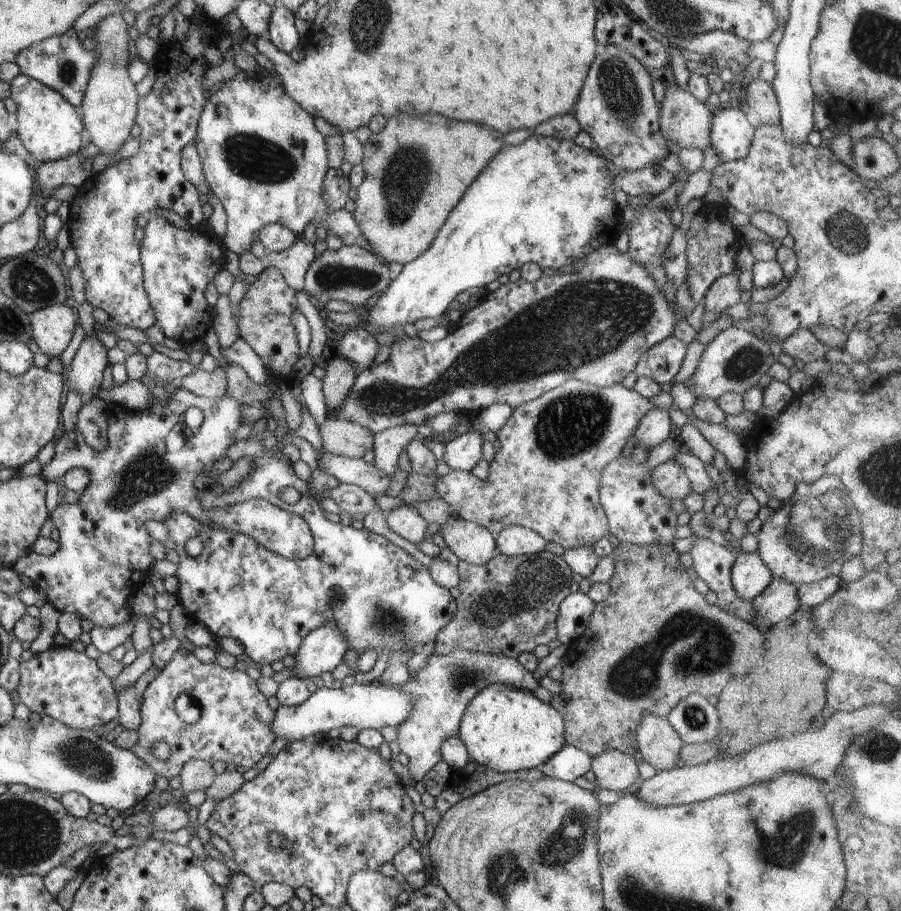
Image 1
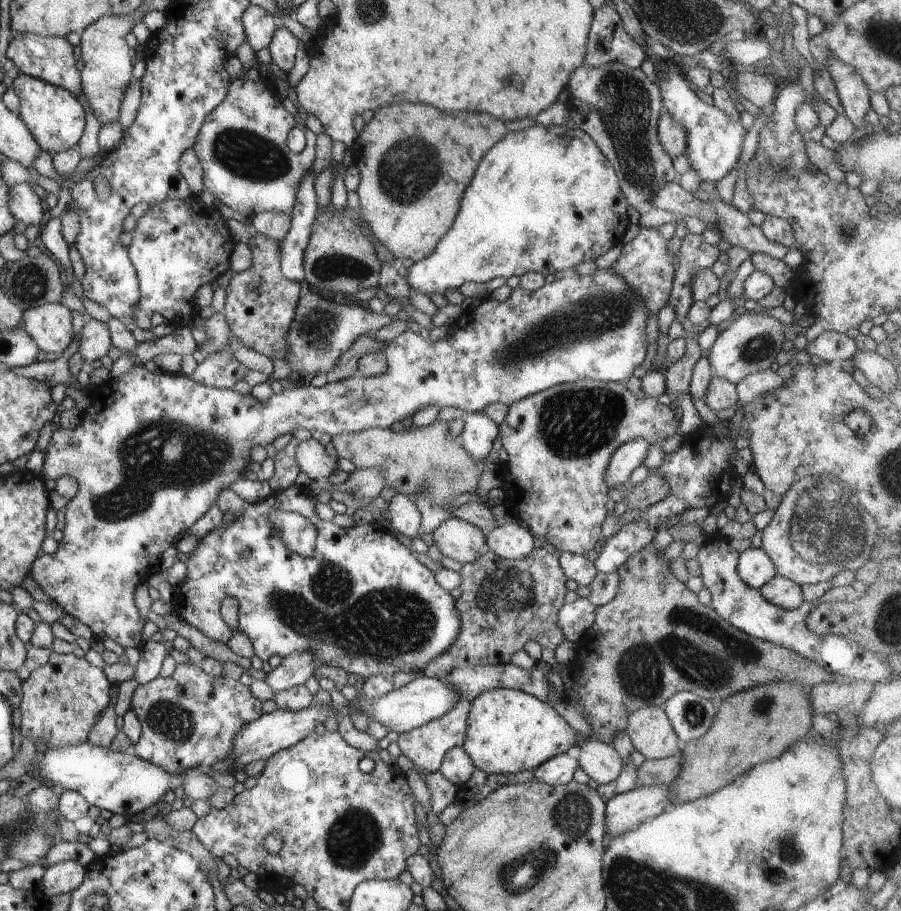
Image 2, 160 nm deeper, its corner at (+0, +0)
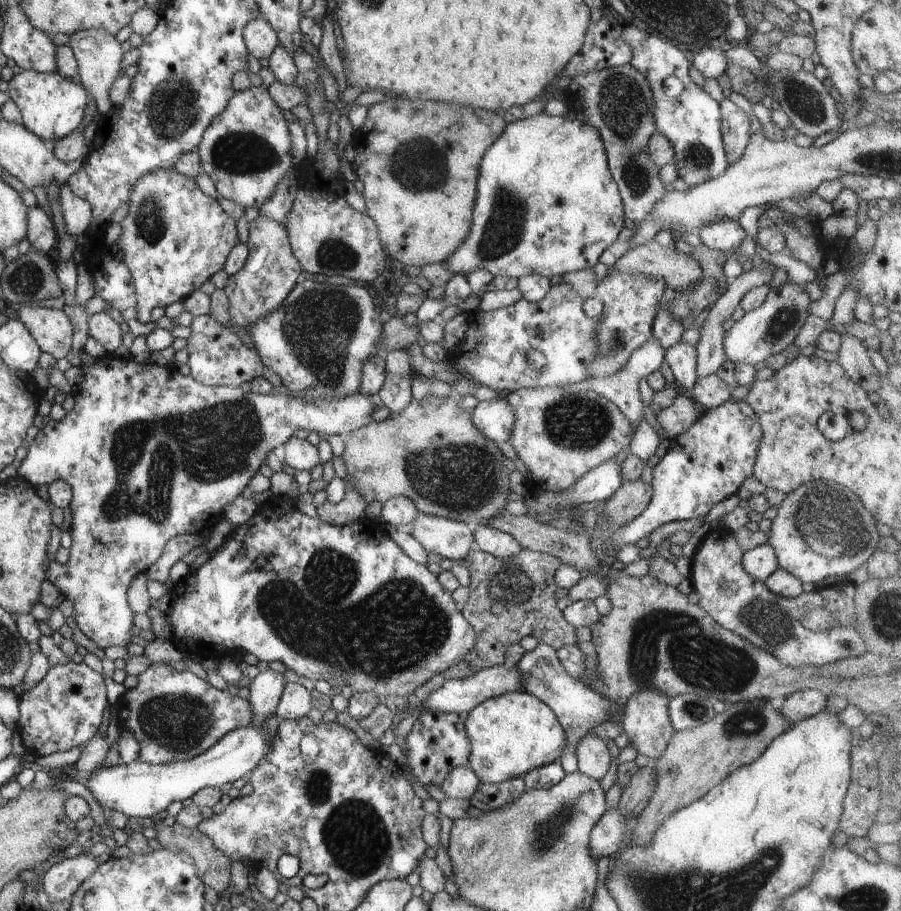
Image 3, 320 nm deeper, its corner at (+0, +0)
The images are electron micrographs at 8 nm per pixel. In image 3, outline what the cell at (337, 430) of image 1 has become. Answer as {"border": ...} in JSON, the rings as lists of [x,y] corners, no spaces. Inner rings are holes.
{"border":[[[453,393],[448,395],[447,398],[440,396],[426,395],[423,399],[411,398],[409,405],[402,412],[391,412],[390,416],[382,421],[371,421],[366,426],[360,427],[355,431],[344,437],[345,439],[345,452],[343,458],[347,466],[346,477],[344,483],[348,487],[356,489],[363,497],[364,500],[370,504],[371,502],[385,503],[392,497],[405,496],[412,500],[416,505],[419,512],[423,512],[432,516],[438,515],[453,521],[460,521],[463,523],[490,521],[500,512],[504,511],[504,506],[508,504],[508,494],[512,492],[510,489],[510,471],[504,465],[505,456],[500,451],[500,444],[495,443],[493,440],[486,438],[480,429],[474,424],[472,415],[460,406],[460,399],[462,396]]]}

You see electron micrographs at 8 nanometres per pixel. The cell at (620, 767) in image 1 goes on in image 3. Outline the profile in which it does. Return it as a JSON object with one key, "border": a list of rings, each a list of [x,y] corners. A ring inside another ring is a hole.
{"border":[[[588,733],[582,737],[578,741],[575,753],[577,770],[594,780],[602,780],[610,770],[613,757],[610,756],[606,743],[595,734]]]}

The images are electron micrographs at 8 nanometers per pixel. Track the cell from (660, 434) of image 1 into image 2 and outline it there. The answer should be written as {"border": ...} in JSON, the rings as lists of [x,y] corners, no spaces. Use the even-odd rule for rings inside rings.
{"border":[[[640,438],[622,444],[610,458],[610,464],[604,474],[604,484],[609,488],[616,488],[621,491],[623,487],[629,486],[630,474],[644,464],[646,454],[650,452],[652,442]]]}

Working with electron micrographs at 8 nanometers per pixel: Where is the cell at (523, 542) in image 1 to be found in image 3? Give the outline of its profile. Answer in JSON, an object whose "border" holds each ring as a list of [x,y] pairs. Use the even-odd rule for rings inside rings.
{"border":[[[482,524],[475,532],[475,549],[494,555],[496,558],[510,558],[522,550],[518,541],[510,534],[499,531],[496,527]]]}

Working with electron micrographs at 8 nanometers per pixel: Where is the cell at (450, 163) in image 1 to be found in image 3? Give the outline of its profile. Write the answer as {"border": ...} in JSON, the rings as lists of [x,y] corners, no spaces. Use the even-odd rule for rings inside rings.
{"border":[[[393,97],[385,102],[375,103],[368,107],[367,118],[364,125],[354,130],[351,136],[351,143],[355,148],[354,158],[351,162],[351,168],[356,173],[358,179],[363,182],[363,194],[367,212],[372,220],[376,223],[379,239],[383,244],[383,249],[388,257],[410,266],[426,266],[426,264],[434,264],[435,262],[444,263],[447,258],[456,252],[456,249],[467,239],[471,231],[473,221],[473,208],[477,195],[477,178],[479,175],[479,164],[488,147],[494,144],[495,140],[504,132],[506,121],[503,116],[490,114],[486,110],[480,108],[472,109],[469,106],[456,106],[456,104],[444,104],[444,102],[420,102],[420,100],[410,100],[406,98]]]}

